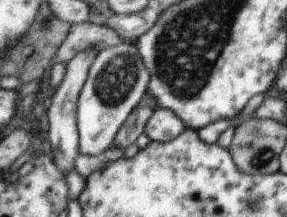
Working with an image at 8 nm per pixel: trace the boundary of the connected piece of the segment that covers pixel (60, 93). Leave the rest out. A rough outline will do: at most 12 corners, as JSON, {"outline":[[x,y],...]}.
{"outline":[[99,52],[67,63],[49,108],[54,158],[68,174],[79,156],[77,104]]}

